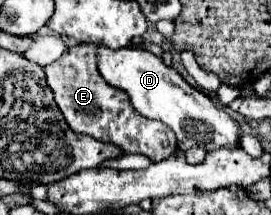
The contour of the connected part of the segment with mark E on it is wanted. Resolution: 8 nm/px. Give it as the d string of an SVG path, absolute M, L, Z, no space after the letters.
M78 43L62 55L62 59L44 67L48 87L60 107L66 123L74 133L90 135L102 143L112 143L124 153L138 153L152 163L168 159L176 151L176 137L162 121L150 121L134 111L128 95L110 87L96 69L96 47L92 43Z

